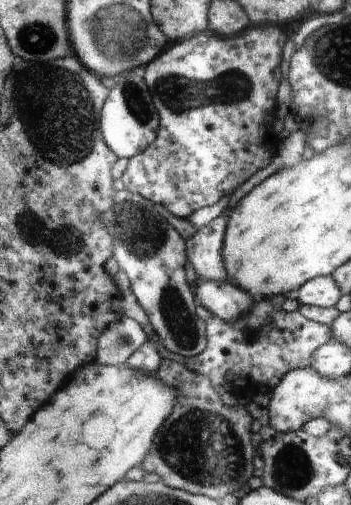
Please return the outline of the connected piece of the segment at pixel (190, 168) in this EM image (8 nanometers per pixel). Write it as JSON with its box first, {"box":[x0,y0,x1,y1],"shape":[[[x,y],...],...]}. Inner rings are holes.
{"box":[121,26,286,219],"shape":[[[276,26],[250,28],[250,32],[244,32],[242,36],[230,36],[230,38],[218,38],[216,34],[202,32],[202,36],[194,36],[194,40],[176,42],[172,48],[162,52],[158,60],[150,60],[150,64],[146,66],[146,84],[150,84],[151,91],[154,90],[152,96],[157,112],[160,114],[160,130],[157,132],[157,139],[144,152],[128,159],[128,166],[121,176],[125,188],[146,197],[146,200],[151,201],[165,213],[189,219],[196,210],[204,206],[213,206],[224,197],[231,196],[236,188],[244,184],[253,174],[266,168],[278,151],[278,144],[283,141],[283,136],[274,131],[274,120],[276,120],[276,90],[282,80],[280,62],[282,62],[284,44],[286,44],[286,36]]]}

